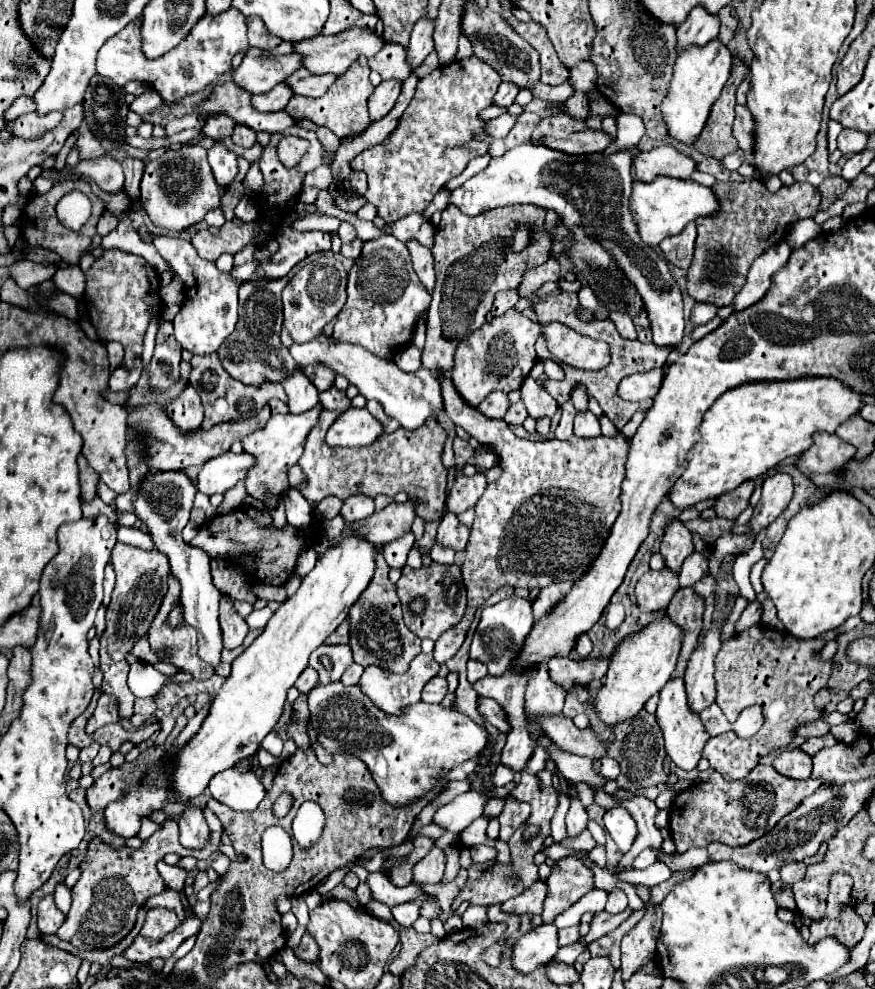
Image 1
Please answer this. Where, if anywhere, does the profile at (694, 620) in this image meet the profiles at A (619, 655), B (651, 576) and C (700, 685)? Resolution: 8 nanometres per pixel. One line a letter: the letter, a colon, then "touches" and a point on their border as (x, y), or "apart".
A: touches (681, 643)
B: touches (671, 598)
C: touches (689, 658)

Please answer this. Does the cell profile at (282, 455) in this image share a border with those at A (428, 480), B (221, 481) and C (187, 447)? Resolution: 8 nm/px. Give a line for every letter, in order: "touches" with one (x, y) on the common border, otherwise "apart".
A: touches (308, 434)
B: touches (253, 465)
C: touches (255, 429)

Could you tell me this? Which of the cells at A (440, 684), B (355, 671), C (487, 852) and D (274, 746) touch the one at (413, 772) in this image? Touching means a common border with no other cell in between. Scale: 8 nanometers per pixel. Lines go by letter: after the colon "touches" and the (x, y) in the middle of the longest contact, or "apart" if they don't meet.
A: touches (429, 703)
B: touches (347, 685)
C: apart
D: apart

